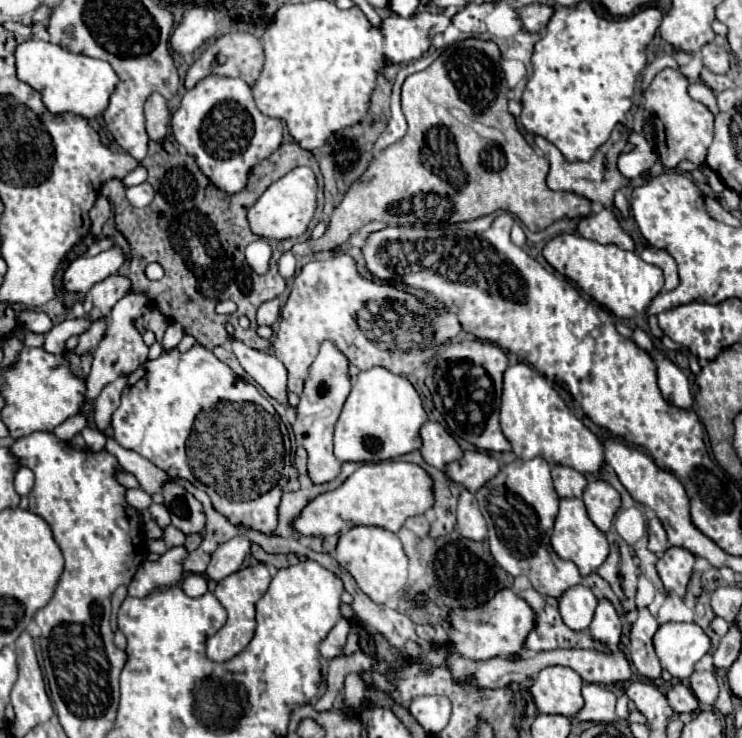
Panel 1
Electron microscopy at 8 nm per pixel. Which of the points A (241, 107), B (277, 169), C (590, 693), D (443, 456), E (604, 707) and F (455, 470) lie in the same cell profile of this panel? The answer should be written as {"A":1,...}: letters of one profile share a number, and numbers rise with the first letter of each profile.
{"A":1,"B":2,"C":3,"D":4,"E":3,"F":5}

